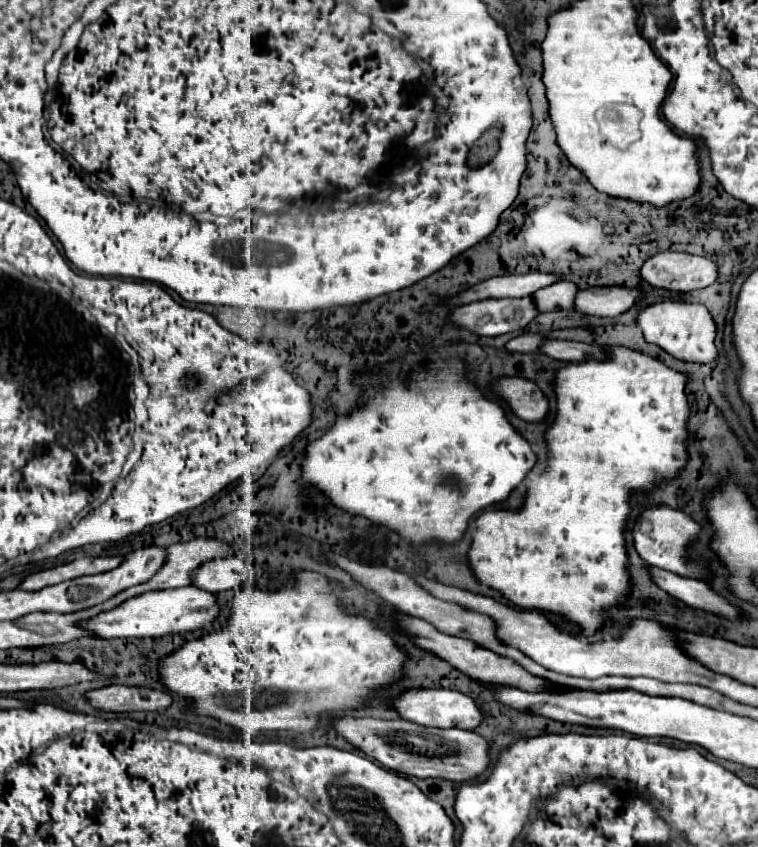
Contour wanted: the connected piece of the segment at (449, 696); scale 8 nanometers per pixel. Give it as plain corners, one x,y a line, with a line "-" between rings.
412,689
412,691
398,695
392,705
402,715
402,719
424,725
424,727
474,729
484,719
480,707
476,705
476,701
472,697
468,697
460,691
450,691
450,689

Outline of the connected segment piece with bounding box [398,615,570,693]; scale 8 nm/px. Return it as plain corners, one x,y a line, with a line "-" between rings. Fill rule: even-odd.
400,615
398,617
400,621
400,627
404,631
408,631
412,637
416,637
416,643
422,647
422,649
428,649
432,653
436,653
438,657
446,659
450,665
454,665
456,669
460,669
462,673
470,675
472,679
476,681
482,681
482,683
490,683
490,685
510,685
514,689
522,689
522,691
568,691
570,687
566,685
556,685
548,679
538,679
534,675
530,675
524,667
520,667
518,663
514,663
512,659
506,659
506,657
500,657
484,647
478,647
474,641
470,639
464,639
464,637
454,637
454,635
446,635
442,631
438,631
434,625
430,625
428,621
424,619
418,619
418,617
408,617
408,615

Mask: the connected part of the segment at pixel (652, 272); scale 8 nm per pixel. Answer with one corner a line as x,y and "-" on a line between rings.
662,251
644,261
640,267
640,277
652,287
686,293
712,285
718,271
706,257
680,251

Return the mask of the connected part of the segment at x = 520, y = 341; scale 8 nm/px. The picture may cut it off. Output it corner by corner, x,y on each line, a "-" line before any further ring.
524,333
524,335
518,335
518,337
512,337
506,345
504,345
504,349
506,351
510,351
510,353
532,353
532,351
536,351
538,353
538,347
544,343
544,335
528,335
528,333

